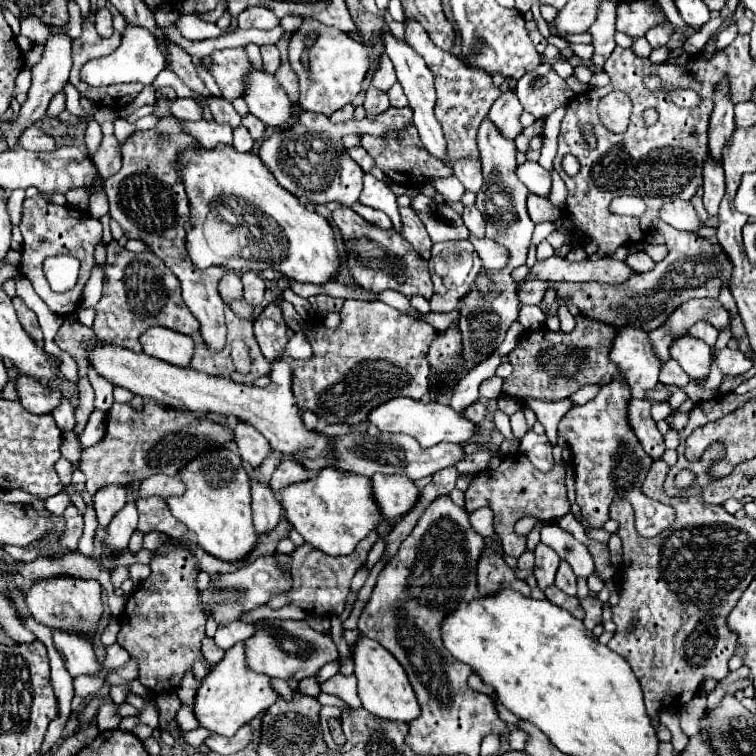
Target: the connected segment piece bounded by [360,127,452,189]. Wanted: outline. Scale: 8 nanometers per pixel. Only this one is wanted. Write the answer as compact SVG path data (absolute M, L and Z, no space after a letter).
M408 127L408 131L404 133L390 133L390 135L384 135L384 137L372 137L372 135L362 135L362 147L368 151L368 155L374 159L376 167L384 171L384 175L392 181L392 183L398 183L402 187L408 187L408 189L420 189L424 183L430 183L432 179L436 177L450 177L452 175L452 169L448 165L444 165L442 161L436 161L436 157L432 157L418 133L414 127Z

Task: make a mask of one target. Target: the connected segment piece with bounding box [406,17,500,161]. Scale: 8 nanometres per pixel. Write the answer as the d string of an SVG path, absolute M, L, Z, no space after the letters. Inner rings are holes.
M412 17L406 19L406 41L408 41L408 45L412 45L412 49L416 49L416 53L420 53L424 57L428 69L432 69L432 73L434 73L434 87L436 87L436 95L438 95L436 119L444 131L448 159L450 161L476 159L478 157L476 133L478 133L480 121L484 119L484 115L488 113L492 103L498 99L500 87L494 85L494 79L490 73L484 73L482 69L466 67L466 63L460 57L446 53L446 51L438 49L436 45L432 45L432 39L428 37L426 29L420 23L416 23L416 19L412 19Z

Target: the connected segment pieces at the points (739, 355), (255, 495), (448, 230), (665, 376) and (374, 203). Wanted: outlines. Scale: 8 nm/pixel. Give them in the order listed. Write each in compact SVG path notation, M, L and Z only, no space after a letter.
M728 347L720 349L716 355L714 355L714 363L718 365L718 369L724 373L724 375L742 375L750 369L752 361L742 353L742 351L732 351Z
M252 479L252 517L256 531L266 533L274 529L280 521L280 515L280 501L276 499L272 487L268 483Z
M420 213L420 219L422 223L426 225L428 229L428 235L434 243L440 243L440 241L452 241L452 239L468 239L468 229L464 225L456 227L456 225L448 225L444 223L442 219L438 219L434 213L432 215L426 215L426 213Z
M668 359L660 371L660 383L664 385L674 385L674 387L686 387L692 379L682 371L682 367L674 361Z
M370 173L364 175L364 189L358 199L362 205L368 205L372 209L384 211L392 221L394 227L400 229L400 215L398 215L398 205L396 205L396 195L390 191L390 187L384 181L378 181Z

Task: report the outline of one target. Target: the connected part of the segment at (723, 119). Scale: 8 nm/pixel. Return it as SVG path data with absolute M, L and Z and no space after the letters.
M720 81L720 85L716 87L716 97L714 101L714 111L710 117L710 153L714 159L722 159L722 149L728 141L728 137L732 135L732 131L736 129L734 125L734 103L730 99L730 87L728 81Z

